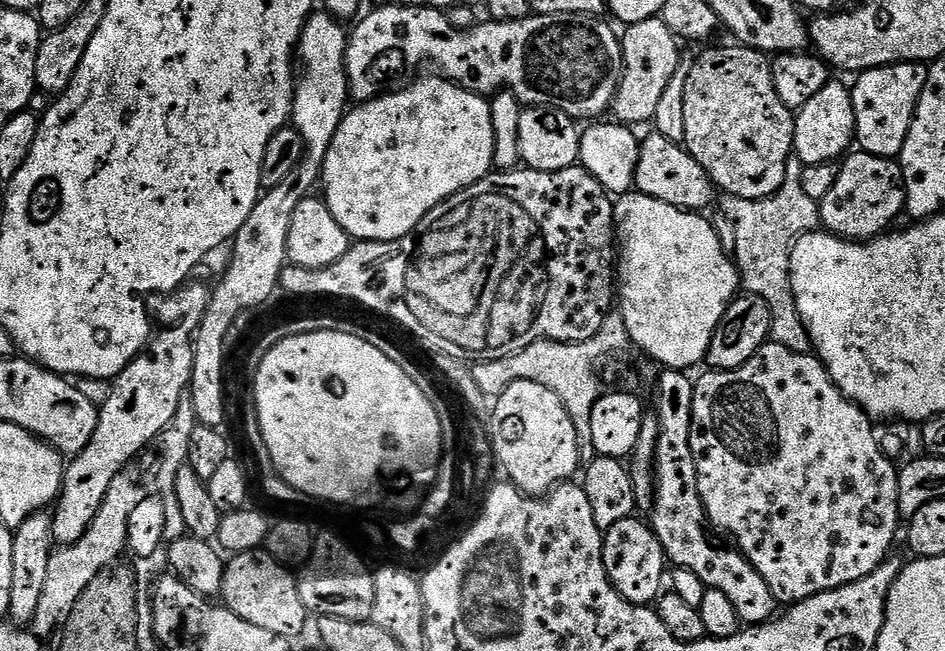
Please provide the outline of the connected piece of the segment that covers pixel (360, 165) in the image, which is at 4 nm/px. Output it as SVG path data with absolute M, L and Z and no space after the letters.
M431 75L425 80L414 81L409 88L397 87L395 90L385 91L382 96L375 96L372 100L365 100L349 107L345 111L344 120L338 126L338 130L330 142L322 173L322 188L324 184L322 199L328 205L330 214L334 214L334 218L338 218L338 226L342 226L342 230L346 230L353 241L381 240L382 242L390 242L402 238L406 234L410 234L410 230L414 230L414 226L418 226L418 222L422 222L422 218L434 206L438 206L438 202L450 198L464 188L469 188L471 184L477 184L480 179L493 171L494 126L490 122L489 101L476 92L468 92L459 84L453 84L452 81L445 80L439 75Z

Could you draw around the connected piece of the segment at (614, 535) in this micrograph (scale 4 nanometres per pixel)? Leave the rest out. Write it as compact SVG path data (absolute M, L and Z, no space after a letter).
M629 518L622 522L614 522L614 526L610 526L604 532L604 549L602 550L602 558L606 566L606 574L610 578L610 582L618 590L618 594L622 594L622 598L626 598L632 604L651 605L656 597L662 591L662 585L666 580L666 557L662 546L658 542L658 538L652 533L651 527L647 523L644 524L637 518Z

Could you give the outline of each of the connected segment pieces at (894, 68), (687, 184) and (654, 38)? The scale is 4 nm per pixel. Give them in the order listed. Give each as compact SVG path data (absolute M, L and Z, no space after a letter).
M905 62L887 64L881 68L867 68L855 77L856 84L851 85L854 102L854 118L856 119L856 139L859 151L869 152L875 156L889 158L899 157L902 146L906 142L906 134L910 134L910 122L916 117L916 107L922 98L922 90L928 81L929 65L924 62Z
M658 131L641 139L638 166L636 167L635 191L646 194L650 198L658 198L670 206L678 206L685 210L704 210L712 200L714 185L706 170L698 166L698 162L690 155L687 148L675 144L663 137Z
M659 18L629 24L622 32L622 47L624 49L624 72L620 76L620 85L616 97L612 99L611 115L619 123L629 126L648 124L655 118L655 110L666 86L673 78L674 72L682 59L681 45L676 36Z

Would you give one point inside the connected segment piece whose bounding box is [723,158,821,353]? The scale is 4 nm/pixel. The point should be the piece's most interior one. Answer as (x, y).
(766, 230)

